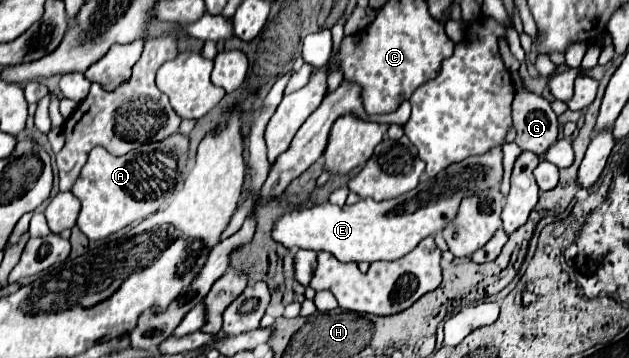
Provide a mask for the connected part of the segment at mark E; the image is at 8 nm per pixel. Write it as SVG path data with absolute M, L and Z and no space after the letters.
M496 146L482 156L470 156L462 162L450 164L436 178L428 178L408 194L392 200L360 200L354 206L342 208L334 204L318 204L308 210L294 210L292 214L284 214L276 222L272 234L274 240L284 244L286 248L308 248L316 252L326 250L334 254L340 262L398 260L414 250L420 240L452 224L458 216L462 198L500 186L502 174L502 148Z

